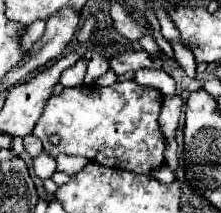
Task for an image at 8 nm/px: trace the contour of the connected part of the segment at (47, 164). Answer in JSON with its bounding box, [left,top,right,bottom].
[33,151,55,179]

